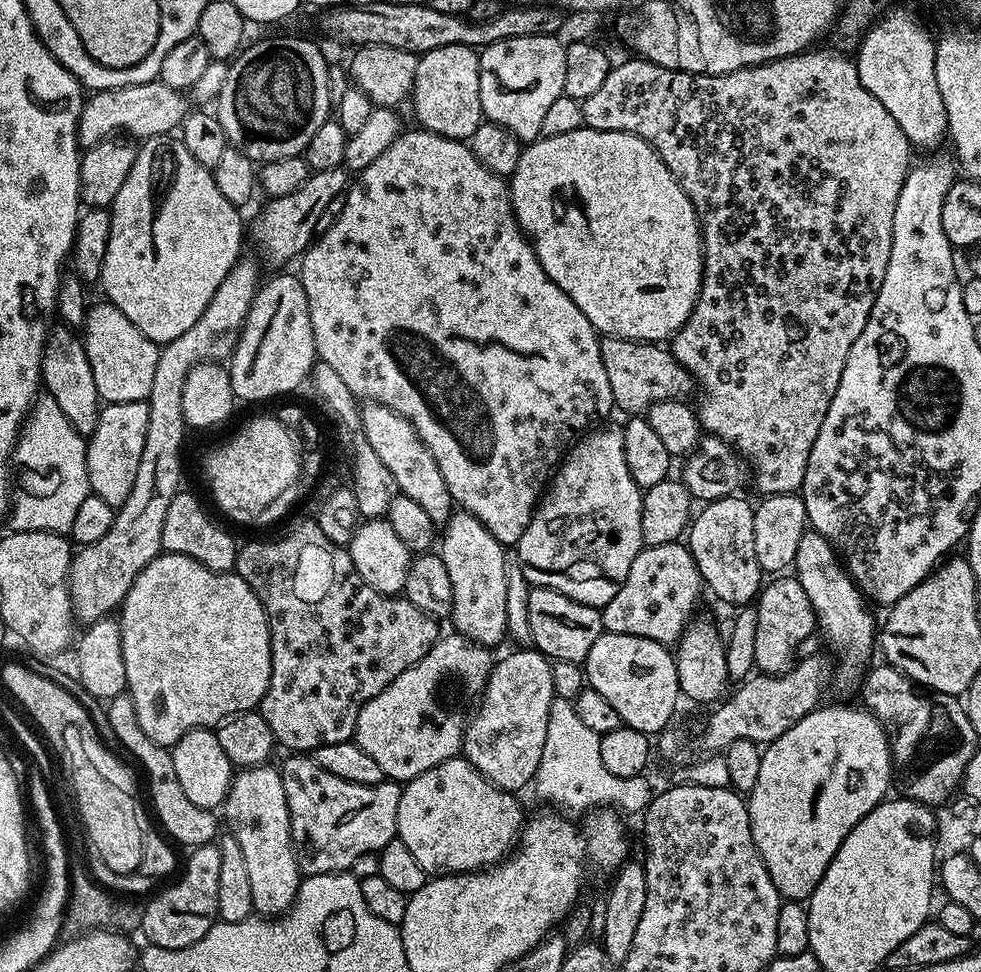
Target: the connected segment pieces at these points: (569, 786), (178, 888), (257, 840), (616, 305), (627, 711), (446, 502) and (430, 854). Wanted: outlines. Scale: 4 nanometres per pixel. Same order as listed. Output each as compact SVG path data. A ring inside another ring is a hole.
M559 698L553 700L550 706L550 722L546 722L546 742L542 745L542 762L538 766L534 779L537 794L542 799L549 800L552 803L549 805L553 809L564 814L573 814L572 812L588 814L593 810L643 813L654 795L654 788L648 785L647 775L618 778L618 774L610 774L610 770L606 770L606 766L602 766L600 738L599 734L590 730L590 726L585 726L582 723L582 718L578 718L578 710L573 701Z
M215 843L203 844L187 853L188 861L183 861L180 881L169 888L161 887L151 897L152 901L143 905L140 913L139 931L149 940L153 949L160 946L181 948L190 946L206 934L218 920L218 878L222 854ZM184 868L184 873L183 872ZM157 895L157 896L156 896ZM156 896L156 897L155 897Z
M270 764L241 769L232 779L231 789L222 805L222 814L223 812L230 826L229 833L238 842L242 858L245 859L253 909L266 918L283 915L291 908L293 898L302 886L302 873L296 858L295 844L292 842L292 832L289 830L289 807L286 806L285 786L282 785L279 769Z
M587 126L570 130L570 134L541 136L540 139L531 141L521 151L518 170L514 170L510 178L510 195L512 207L516 209L516 221L520 223L520 229L525 236L532 241L532 249L536 252L538 262L542 262L542 270L546 270L548 277L563 292L570 294L574 306L578 306L578 310L582 310L582 314L590 318L597 332L604 336L617 336L623 340L664 342L675 336L676 331L690 318L696 300L700 296L700 283L704 277L700 220L686 190L678 186L674 174L666 170L666 162L662 162L659 154L645 140L629 132L607 132Z
M603 631L598 642L590 646L590 654L586 654L582 667L587 687L598 690L598 694L602 694L602 698L606 698L610 706L614 706L623 727L659 734L673 723L672 715L676 712L676 700L681 699L680 683L675 655L665 645L654 642L650 638L638 638L638 634Z
M368 402L363 405L360 413L360 424L364 427L366 442L374 446L374 454L378 454L378 458L382 458L383 464L389 468L390 474L394 474L399 495L414 498L414 502L418 502L418 506L422 506L422 510L426 510L426 514L430 514L430 518L438 526L447 524L454 511L452 495L446 486L446 478L442 478L442 470L438 470L438 462L434 462L434 454L430 454L411 422L386 406Z
M458 755L401 787L396 835L430 874L478 872L500 863L519 841L526 815L515 798Z

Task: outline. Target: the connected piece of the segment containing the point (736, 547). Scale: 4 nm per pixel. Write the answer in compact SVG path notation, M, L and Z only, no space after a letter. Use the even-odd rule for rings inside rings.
M743 495L723 496L707 501L704 508L693 515L686 533L686 546L700 571L703 587L708 588L724 604L748 606L756 600L765 583L766 574L760 568L754 550L753 501L743 500Z

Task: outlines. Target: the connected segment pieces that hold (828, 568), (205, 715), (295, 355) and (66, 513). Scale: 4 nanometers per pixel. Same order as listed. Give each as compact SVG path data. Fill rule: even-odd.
M811 530L805 532L802 542L798 542L794 575L802 590L806 590L806 598L810 598L810 606L816 615L816 627L827 651L834 660L836 655L834 680L836 676L837 686L859 689L870 664L868 659L872 656L872 648L874 652L878 644L878 620L876 624L871 610L867 608L869 605L864 593L848 575L832 543Z
M161 551L160 555L152 559L150 566L146 566L146 570L142 570L138 578L134 578L134 586L130 586L124 603L118 609L118 623L122 634L122 662L126 662L126 691L132 697L134 710L138 710L138 723L142 730L146 730L148 737L154 738L154 742L171 746L178 742L178 738L182 738L182 734L195 728L215 729L216 725L228 716L259 709L260 699L268 693L272 669L268 619L254 590L250 590L250 586L246 586L244 579L236 575L235 571L215 572L186 554Z
M299 275L276 276L273 280L265 279L256 289L256 297L252 299L250 314L246 314L246 322L242 326L238 342L226 364L228 377L232 383L232 393L240 402L284 396L287 392L294 391L303 380L305 383L311 377L312 368L317 363L314 330L310 326L310 306L306 302L306 290L302 290Z
M37 395L14 449L14 460L20 463L21 472L20 477L17 475L14 480L14 499L10 504L7 527L13 532L42 530L71 533L78 506L82 506L82 502L86 502L90 495L87 453L85 437L80 436L74 426L70 426L58 402L54 402L50 395Z

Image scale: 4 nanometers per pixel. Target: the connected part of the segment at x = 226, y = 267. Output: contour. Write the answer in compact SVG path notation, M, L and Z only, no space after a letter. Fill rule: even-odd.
M169 134L152 136L137 147L134 166L130 166L130 174L126 174L126 182L122 182L122 190L118 190L118 194L110 206L110 211L112 213L110 218L112 233L106 246L106 258L102 262L99 287L104 287L104 292L108 295L105 296L107 303L118 306L118 310L122 310L122 314L126 314L126 318L130 318L130 322L134 322L134 326L138 326L138 330L142 330L142 334L146 334L146 338L150 338L158 346L174 342L174 338L186 334L186 330L190 330L190 326L194 326L194 322L198 322L198 318L202 318L202 310L206 310L206 306L210 306L210 298L214 298L214 290L218 290L218 286L222 286L222 278L226 278L226 274L230 274L230 270L236 265L236 261L241 259L240 247L244 244L244 236L246 240L246 224L240 221L241 209L235 204L226 202L222 190L218 190L218 182L214 182L212 169L202 166L202 162L193 158L190 150L186 150L186 146L179 138Z

